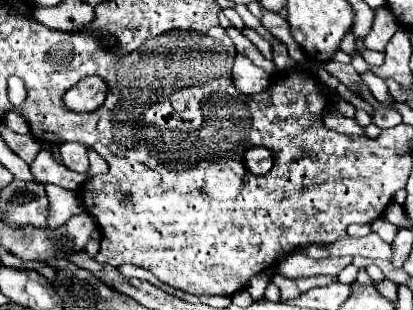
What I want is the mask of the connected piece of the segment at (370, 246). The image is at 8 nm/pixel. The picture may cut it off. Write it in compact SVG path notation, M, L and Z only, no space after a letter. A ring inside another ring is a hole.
M371 232L365 238L341 238L337 244L331 248L319 248L311 246L307 252L311 258L327 258L327 256L365 256L365 258L381 258L381 260L391 260L391 246L381 240L375 232Z

